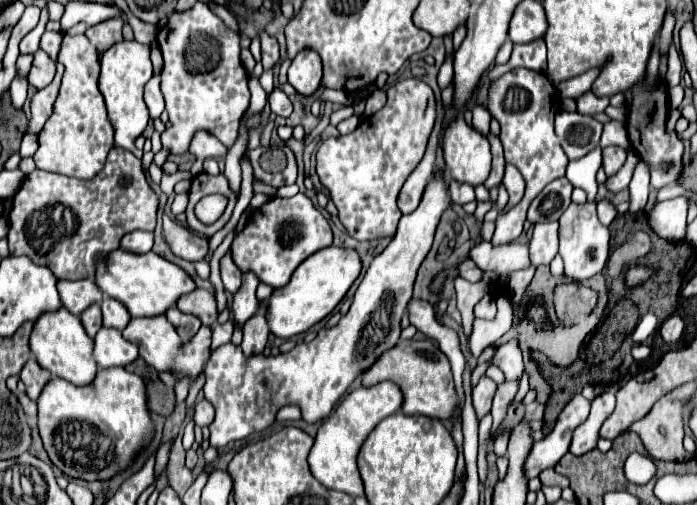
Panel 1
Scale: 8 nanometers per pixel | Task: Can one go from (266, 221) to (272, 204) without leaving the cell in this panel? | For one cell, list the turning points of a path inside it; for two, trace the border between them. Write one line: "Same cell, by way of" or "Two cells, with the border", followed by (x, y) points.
Same cell, by way of (274, 216)

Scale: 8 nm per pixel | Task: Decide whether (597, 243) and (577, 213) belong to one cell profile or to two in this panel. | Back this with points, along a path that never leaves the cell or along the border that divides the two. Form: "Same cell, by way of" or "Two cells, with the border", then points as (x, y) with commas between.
Same cell, by way of (584, 229)

